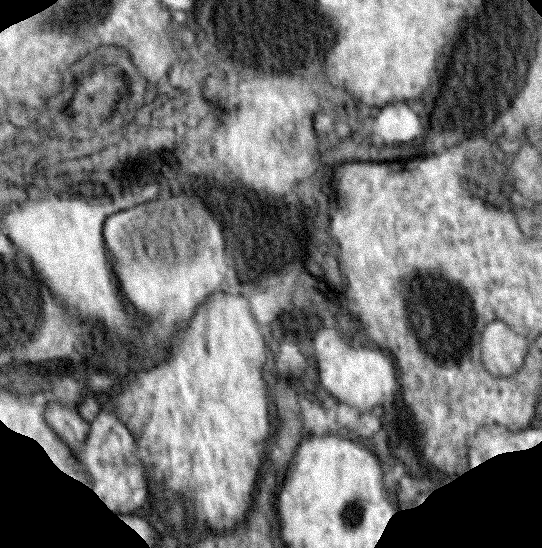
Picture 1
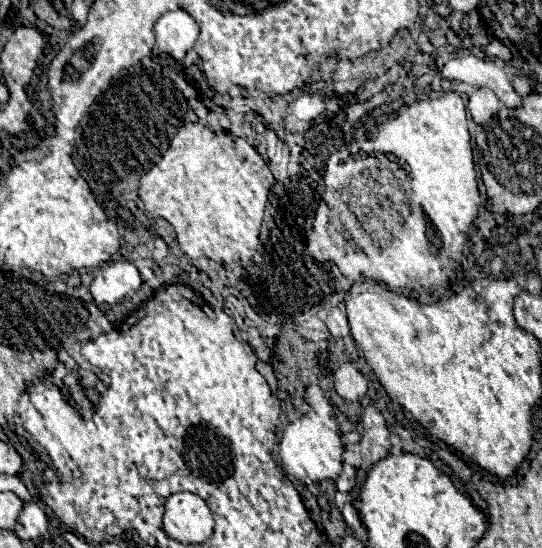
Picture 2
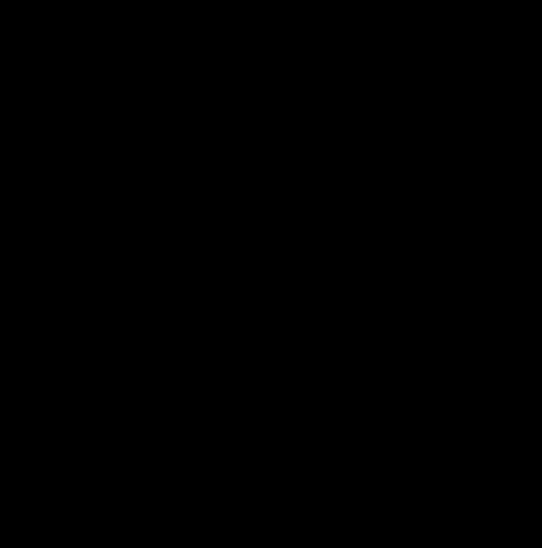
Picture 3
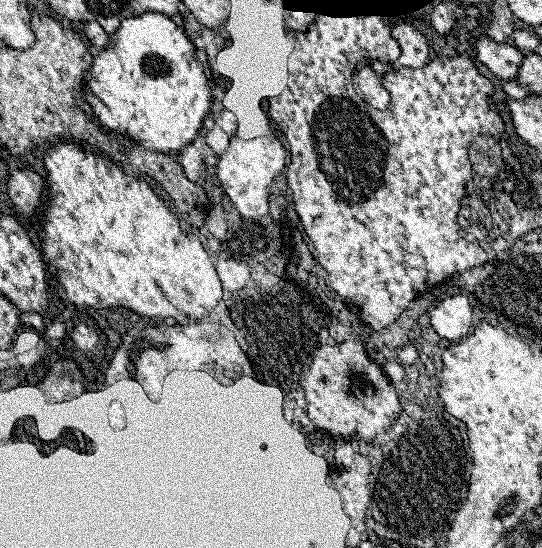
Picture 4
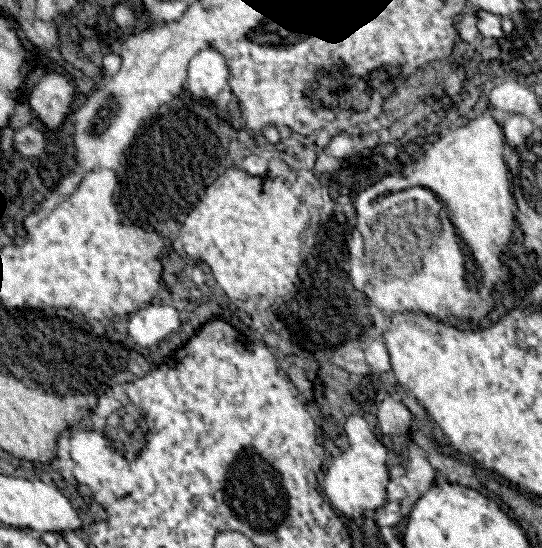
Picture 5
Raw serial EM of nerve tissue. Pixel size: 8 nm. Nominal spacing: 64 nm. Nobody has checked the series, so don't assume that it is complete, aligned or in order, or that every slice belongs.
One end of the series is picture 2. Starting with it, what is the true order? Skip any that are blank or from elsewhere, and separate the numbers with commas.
2, 5, 1, 4

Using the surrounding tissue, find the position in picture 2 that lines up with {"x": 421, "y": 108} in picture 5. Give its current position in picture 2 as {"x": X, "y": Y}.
{"x": 388, "y": 76}

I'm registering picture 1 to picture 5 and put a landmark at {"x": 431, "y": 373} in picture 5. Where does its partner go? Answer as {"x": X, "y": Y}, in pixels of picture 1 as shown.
{"x": 233, "y": 358}

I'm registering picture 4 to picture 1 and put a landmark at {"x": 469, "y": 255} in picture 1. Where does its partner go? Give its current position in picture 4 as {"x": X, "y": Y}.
{"x": 413, "y": 173}

